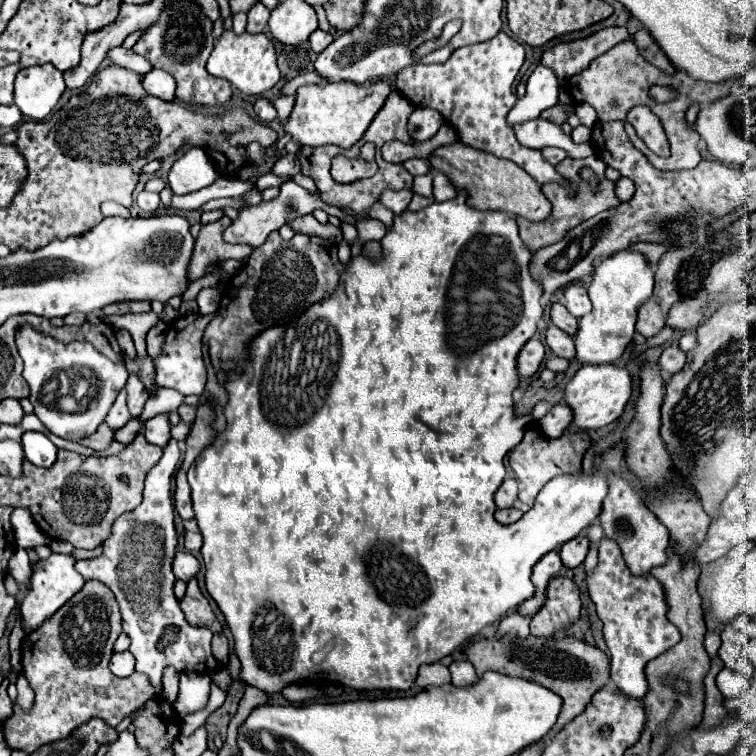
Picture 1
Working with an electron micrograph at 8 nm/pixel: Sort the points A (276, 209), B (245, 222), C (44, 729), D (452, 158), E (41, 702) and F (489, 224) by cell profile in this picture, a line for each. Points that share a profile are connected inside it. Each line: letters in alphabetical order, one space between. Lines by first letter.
A B
C E
D
F

